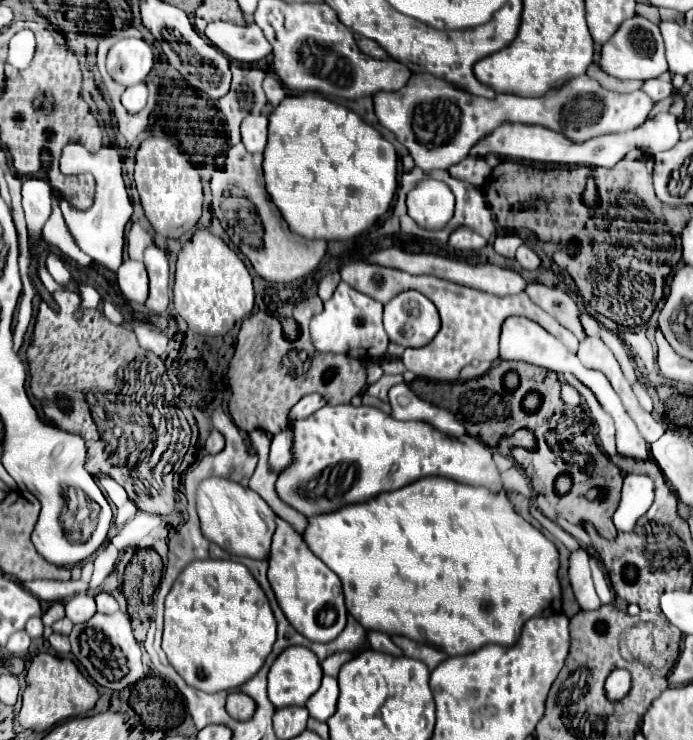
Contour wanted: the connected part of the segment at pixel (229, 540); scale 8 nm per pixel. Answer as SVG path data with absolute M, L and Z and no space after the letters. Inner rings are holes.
M208 477L196 491L196 503L202 533L208 541L220 545L230 555L234 553L238 557L250 557L258 561L270 557L270 543L276 531L278 515L258 493L224 477Z

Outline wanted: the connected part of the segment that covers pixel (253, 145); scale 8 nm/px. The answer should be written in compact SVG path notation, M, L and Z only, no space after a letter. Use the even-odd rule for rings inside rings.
M248 115L242 121L242 143L250 153L262 153L268 143L268 119L264 115Z

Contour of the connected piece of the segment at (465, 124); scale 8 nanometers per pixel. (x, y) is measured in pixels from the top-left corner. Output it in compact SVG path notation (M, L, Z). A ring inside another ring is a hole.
M414 73L400 91L380 91L374 95L374 109L380 125L396 135L396 139L414 157L416 167L426 173L434 169L450 169L462 161L470 149L486 135L486 131L492 133L506 119L544 125L566 135L574 143L584 143L586 139L598 135L622 133L640 127L648 119L652 107L654 101L642 89L634 93L616 93L604 89L596 79L588 75L580 75L560 89L552 89L544 97L536 99L498 95L494 101L490 101L454 89L450 83L428 73Z

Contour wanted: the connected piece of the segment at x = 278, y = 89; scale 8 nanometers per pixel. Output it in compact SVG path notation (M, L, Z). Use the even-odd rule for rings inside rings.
M268 75L268 77L264 79L264 91L266 91L268 101L270 101L274 107L278 107L280 101L286 97L286 91L284 91L282 83L280 83L274 75Z

